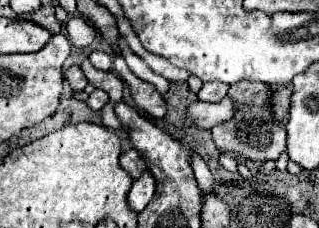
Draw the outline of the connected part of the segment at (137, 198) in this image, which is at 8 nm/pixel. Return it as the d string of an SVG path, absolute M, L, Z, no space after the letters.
M145 171L145 173L133 183L133 187L131 187L131 191L129 191L127 201L129 201L131 209L141 211L141 209L151 201L153 191L155 191L155 177L153 177L149 171Z

